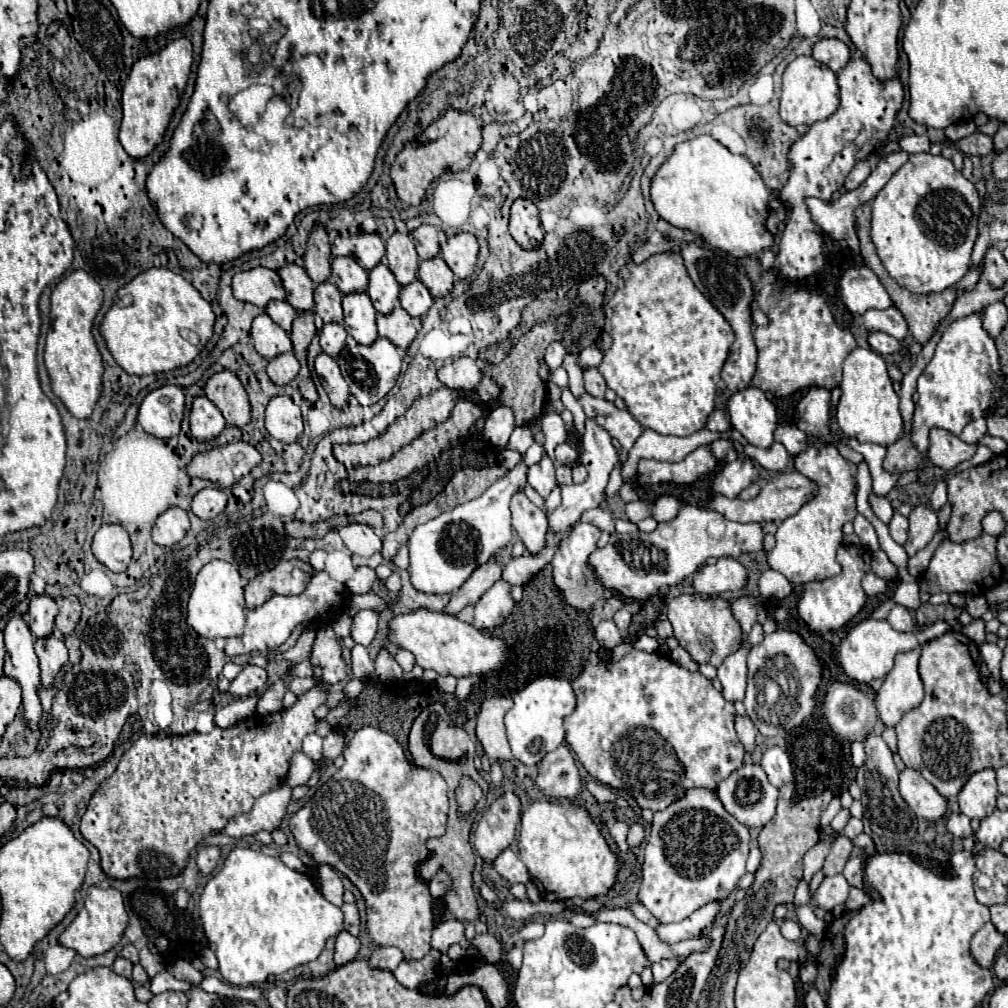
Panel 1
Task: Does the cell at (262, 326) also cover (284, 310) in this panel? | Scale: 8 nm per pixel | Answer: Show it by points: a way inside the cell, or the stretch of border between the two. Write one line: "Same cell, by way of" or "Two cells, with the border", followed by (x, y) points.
Two cells, with the border (265, 313), (282, 330), (285, 330), (290, 335)

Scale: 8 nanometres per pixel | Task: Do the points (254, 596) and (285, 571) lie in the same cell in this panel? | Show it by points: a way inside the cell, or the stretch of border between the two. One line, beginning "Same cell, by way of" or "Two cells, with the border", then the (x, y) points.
Same cell, by way of (270, 583)

